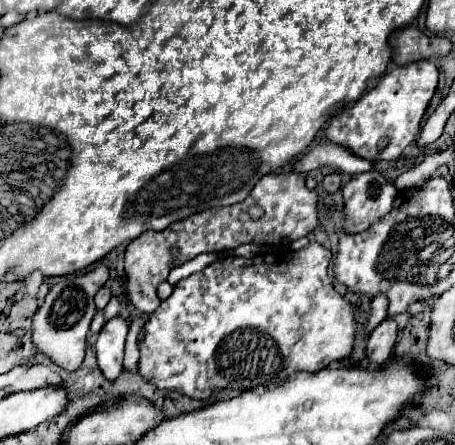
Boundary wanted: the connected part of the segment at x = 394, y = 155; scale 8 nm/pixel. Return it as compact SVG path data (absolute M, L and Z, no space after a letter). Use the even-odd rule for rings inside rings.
M416 61L404 67L392 69L380 79L380 83L364 93L350 109L336 115L326 127L326 137L334 145L346 147L350 153L368 161L396 161L402 151L416 141L420 133L420 121L430 105L430 99L438 85L438 67L434 61ZM390 137L390 145L380 151L378 141Z

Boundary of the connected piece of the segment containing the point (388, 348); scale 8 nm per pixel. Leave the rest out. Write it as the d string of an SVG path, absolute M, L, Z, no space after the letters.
M388 317L368 337L368 345L366 345L368 363L376 365L376 367L382 367L390 359L396 337L398 337L398 325L396 325L394 319Z

